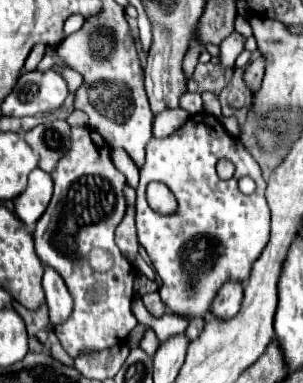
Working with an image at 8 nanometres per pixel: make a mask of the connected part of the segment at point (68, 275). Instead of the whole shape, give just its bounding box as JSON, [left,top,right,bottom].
[34,127,138,357]

